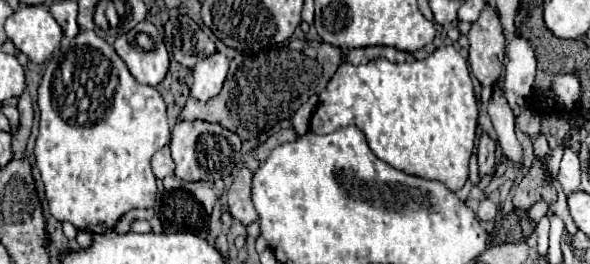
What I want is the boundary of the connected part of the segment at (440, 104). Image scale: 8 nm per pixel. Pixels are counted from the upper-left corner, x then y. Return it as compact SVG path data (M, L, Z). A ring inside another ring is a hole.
M452 45L438 47L426 59L412 63L390 63L388 59L374 59L366 65L342 63L326 89L318 95L318 105L310 119L310 131L316 135L328 135L348 125L356 125L366 135L374 155L388 165L408 175L440 181L450 191L462 189L468 179L468 161L474 151L478 127L478 105L468 63Z

